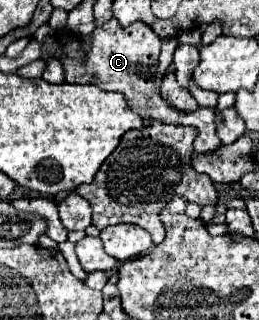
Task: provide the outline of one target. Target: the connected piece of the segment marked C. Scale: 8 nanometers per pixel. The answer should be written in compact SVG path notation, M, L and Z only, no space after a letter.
M116 19L106 21L102 27L96 27L92 31L90 51L86 53L86 41L68 31L68 29L56 29L54 31L54 45L60 49L58 61L64 67L64 77L68 83L96 83L106 91L118 91L126 97L128 107L146 119L156 119L162 123L178 123L178 125L192 125L198 129L198 145L194 145L194 151L198 153L212 153L220 147L216 127L214 127L214 109L210 107L198 107L192 113L182 113L168 105L168 101L162 97L158 89L158 55L160 55L160 43L162 39L144 23L128 25L126 29L116 23Z

